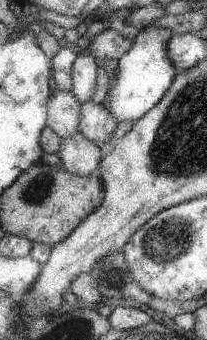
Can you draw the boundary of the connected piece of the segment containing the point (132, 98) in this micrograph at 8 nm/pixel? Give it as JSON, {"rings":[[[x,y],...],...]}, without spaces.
{"rings":[[[147,25],[140,29],[133,39],[133,48],[118,61],[117,76],[111,80],[106,93],[107,110],[120,124],[121,122],[137,122],[145,114],[148,114],[168,94],[173,80],[177,78],[178,68],[173,64],[167,52],[169,40],[173,38],[173,30],[159,28],[159,26]]]}

